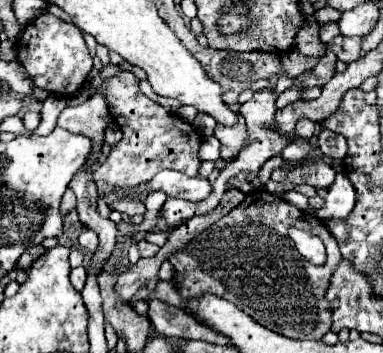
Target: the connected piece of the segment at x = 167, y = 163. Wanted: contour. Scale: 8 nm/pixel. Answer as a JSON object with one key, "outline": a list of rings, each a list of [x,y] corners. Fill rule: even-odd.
{"outline":[[[120,71],[118,75],[106,79],[104,85],[106,85],[106,101],[108,101],[110,115],[124,133],[122,141],[116,147],[112,147],[106,161],[94,167],[92,171],[94,183],[100,193],[98,213],[102,217],[110,217],[110,207],[106,205],[104,195],[112,191],[128,193],[138,185],[148,183],[162,169],[174,169],[190,177],[196,177],[202,163],[198,157],[202,137],[190,123],[180,121],[178,115],[168,113],[162,105],[148,99],[138,89],[138,79],[130,71]]]}

